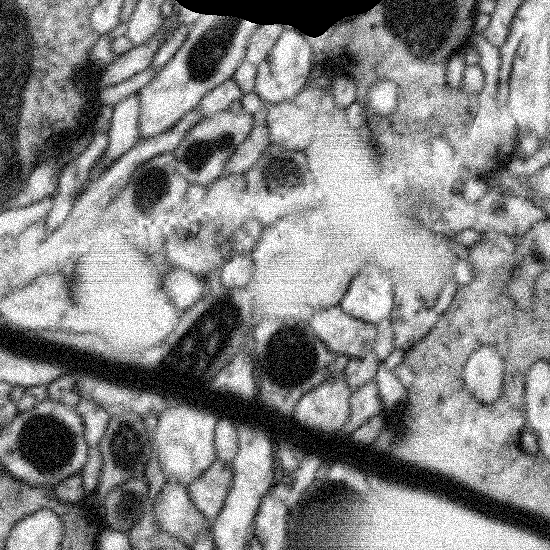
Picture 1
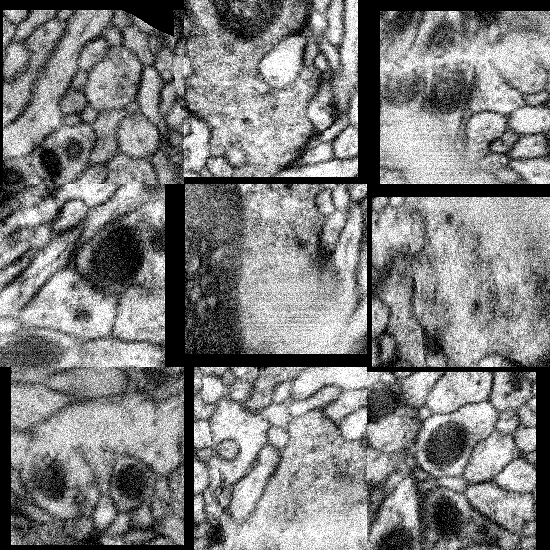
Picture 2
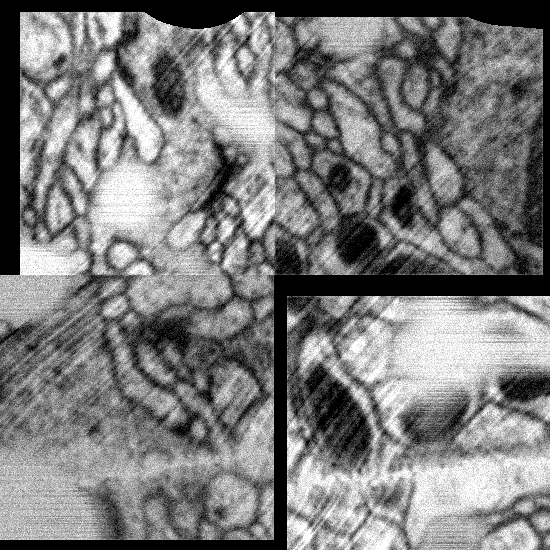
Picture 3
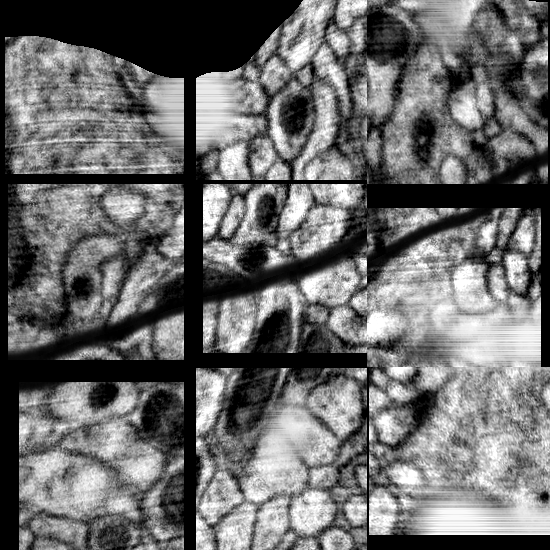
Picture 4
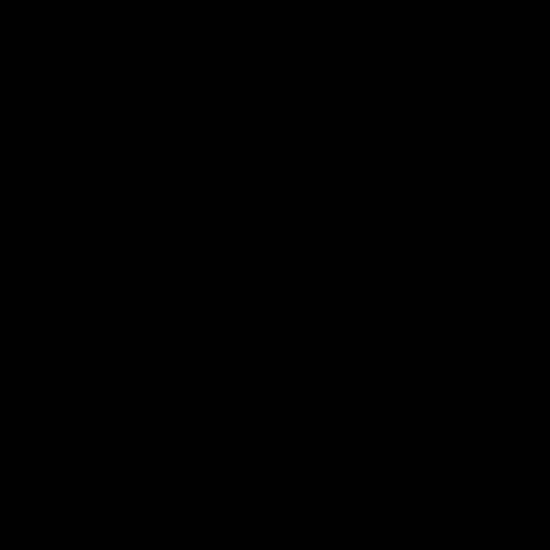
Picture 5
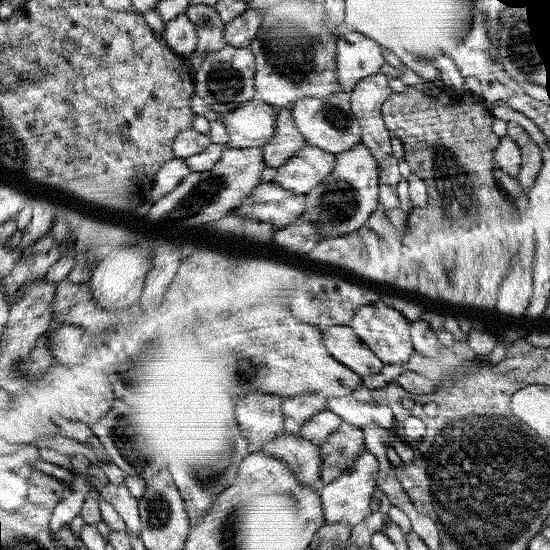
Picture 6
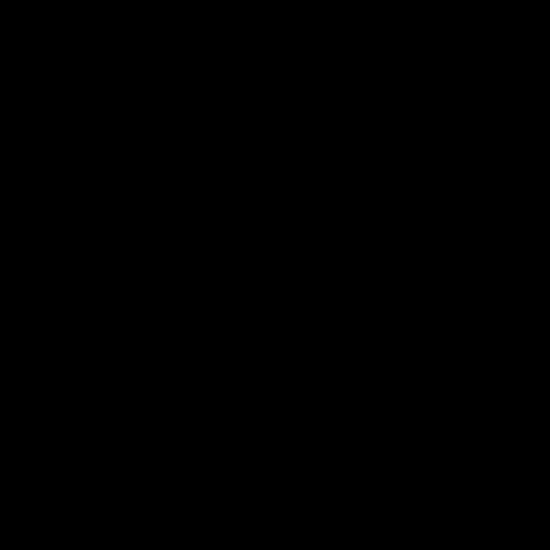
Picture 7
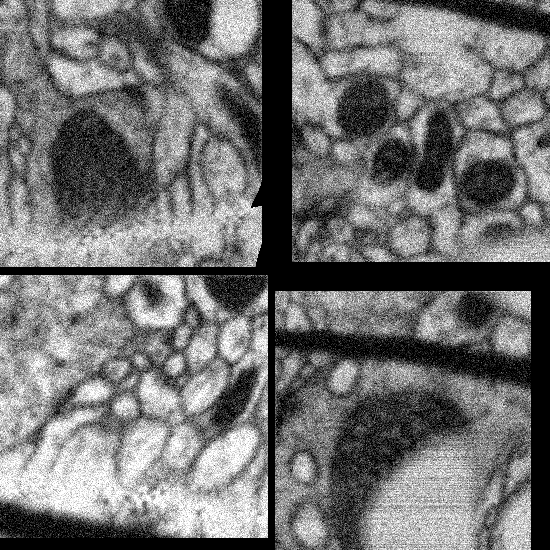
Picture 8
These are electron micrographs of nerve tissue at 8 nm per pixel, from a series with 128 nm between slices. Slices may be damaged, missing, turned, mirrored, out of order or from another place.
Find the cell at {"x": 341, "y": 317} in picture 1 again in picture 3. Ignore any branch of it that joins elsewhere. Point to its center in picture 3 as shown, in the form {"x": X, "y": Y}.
{"x": 233, "y": 315}

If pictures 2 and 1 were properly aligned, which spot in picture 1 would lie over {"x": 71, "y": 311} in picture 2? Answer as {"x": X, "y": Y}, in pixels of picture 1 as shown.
{"x": 73, "y": 315}

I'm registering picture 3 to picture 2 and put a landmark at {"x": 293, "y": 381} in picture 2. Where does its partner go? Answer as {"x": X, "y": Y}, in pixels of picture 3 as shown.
{"x": 148, "y": 261}

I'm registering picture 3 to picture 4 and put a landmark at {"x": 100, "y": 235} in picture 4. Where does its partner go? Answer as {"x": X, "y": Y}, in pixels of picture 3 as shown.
{"x": 467, "y": 218}

